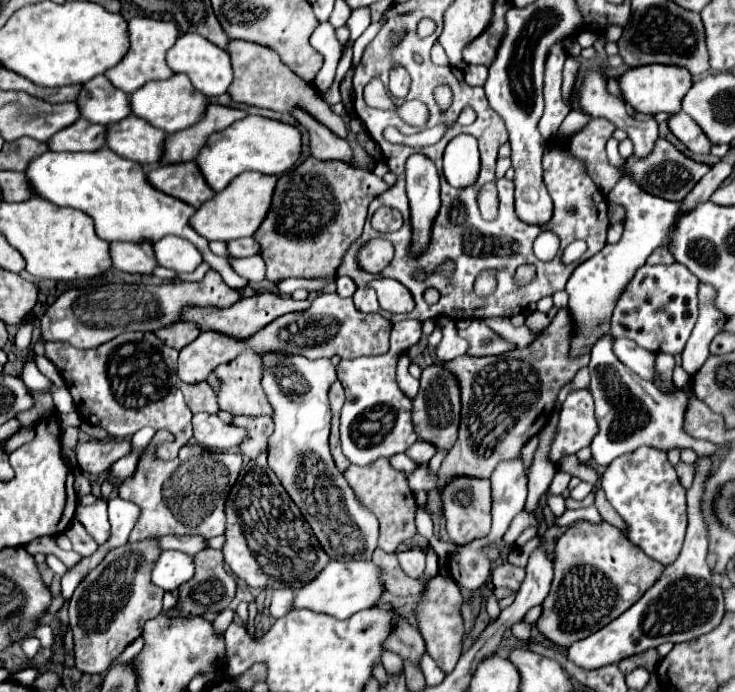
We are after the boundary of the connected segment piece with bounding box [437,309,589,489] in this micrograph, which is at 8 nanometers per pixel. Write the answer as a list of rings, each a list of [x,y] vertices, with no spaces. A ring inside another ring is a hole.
[[[559,309],[551,325],[525,349],[513,349],[495,357],[463,355],[443,363],[445,369],[451,369],[451,373],[459,377],[461,423],[457,443],[437,471],[439,489],[455,477],[489,479],[499,461],[519,457],[523,443],[549,423],[559,389],[589,363],[589,355],[581,355],[579,359],[569,357],[571,331],[567,309]]]

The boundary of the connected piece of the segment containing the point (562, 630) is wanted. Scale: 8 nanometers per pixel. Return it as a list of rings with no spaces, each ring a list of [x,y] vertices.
[[[577,521],[555,545],[555,577],[543,601],[537,629],[551,643],[569,647],[627,611],[651,585],[655,585],[663,569],[659,561],[647,557],[637,545],[631,545],[617,527],[605,521],[601,521],[601,525]]]

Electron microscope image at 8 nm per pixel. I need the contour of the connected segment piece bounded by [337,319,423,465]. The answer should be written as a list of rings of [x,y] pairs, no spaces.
[[[401,321],[393,324],[390,333],[389,353],[379,357],[359,357],[341,359],[337,365],[337,379],[345,389],[345,405],[341,409],[341,445],[343,455],[355,465],[369,465],[379,457],[391,457],[395,453],[405,453],[409,445],[415,443],[411,423],[411,399],[397,387],[395,365],[401,353],[409,350],[421,339],[422,323]]]

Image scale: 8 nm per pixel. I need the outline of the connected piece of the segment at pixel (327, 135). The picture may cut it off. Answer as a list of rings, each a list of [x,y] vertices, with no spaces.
[[[293,109],[291,115],[309,131],[309,147],[311,147],[313,157],[321,161],[331,161],[331,159],[339,159],[345,163],[351,161],[351,149],[345,139],[331,133],[325,125],[319,125],[319,121],[311,117],[311,113]]]

